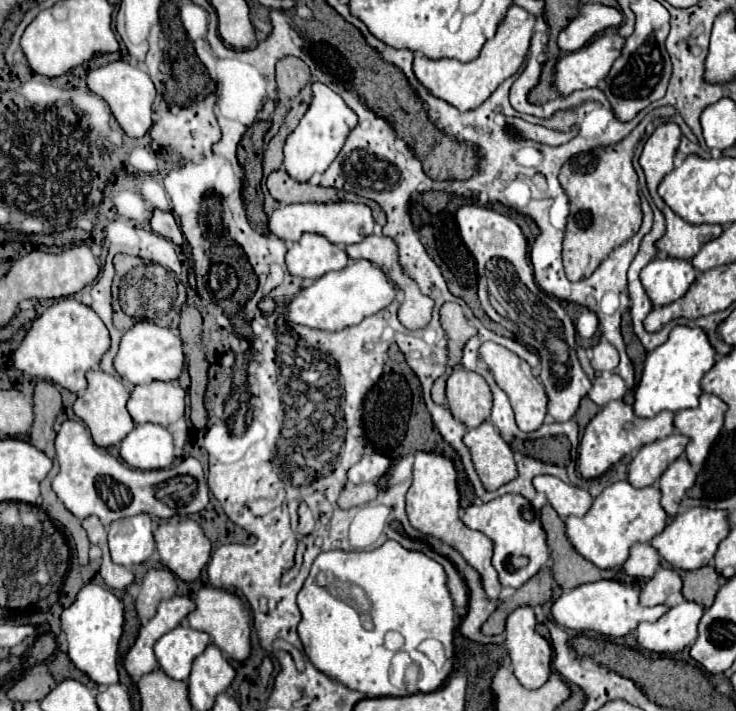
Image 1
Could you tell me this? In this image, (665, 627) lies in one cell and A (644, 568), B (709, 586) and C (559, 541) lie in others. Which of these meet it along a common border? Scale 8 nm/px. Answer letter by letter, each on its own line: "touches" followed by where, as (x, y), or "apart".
A: apart
B: touches (695, 602)
C: apart

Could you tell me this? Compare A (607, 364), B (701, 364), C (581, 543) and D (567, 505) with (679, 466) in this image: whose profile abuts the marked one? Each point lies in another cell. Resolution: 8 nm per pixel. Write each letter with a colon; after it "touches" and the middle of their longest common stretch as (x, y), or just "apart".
A: apart
B: apart
C: touches (660, 502)
D: apart

